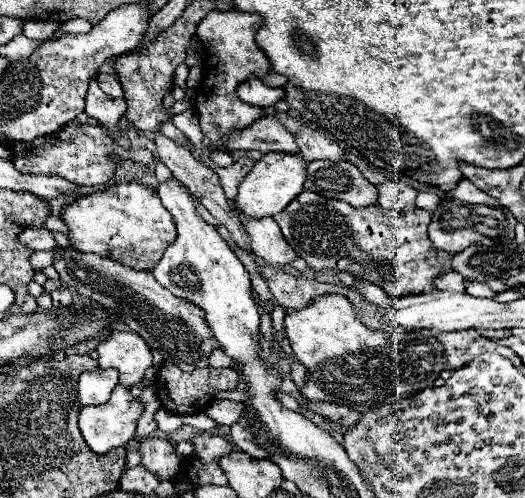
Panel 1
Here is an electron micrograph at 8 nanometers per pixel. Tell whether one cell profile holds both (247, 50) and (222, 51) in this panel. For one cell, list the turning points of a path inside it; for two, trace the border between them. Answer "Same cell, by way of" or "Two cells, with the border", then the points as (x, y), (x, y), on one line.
Same cell, by way of (235, 52)

